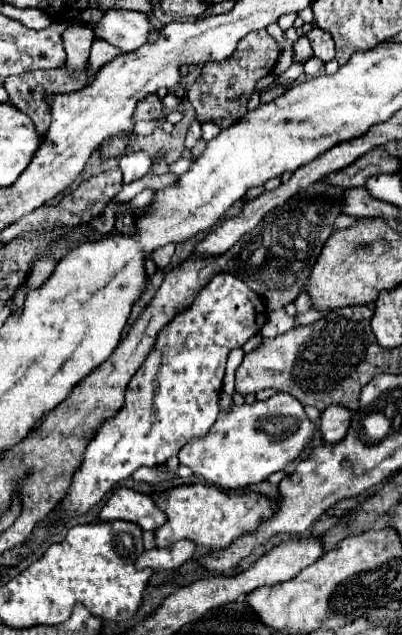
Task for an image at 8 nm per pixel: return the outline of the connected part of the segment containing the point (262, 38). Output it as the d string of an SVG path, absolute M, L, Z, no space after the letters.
M264 29L248 33L244 41L236 47L236 53L224 61L210 61L202 67L202 75L196 81L196 85L190 87L188 99L192 107L196 109L198 121L212 121L220 129L228 129L232 121L238 121L246 113L246 105L250 101L250 95L254 93L254 85L260 77L272 73L276 61L278 61L280 49L274 37L270 37Z

